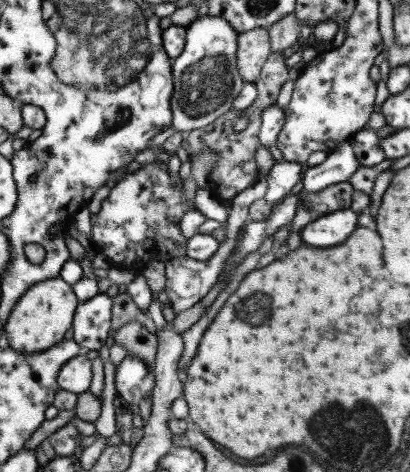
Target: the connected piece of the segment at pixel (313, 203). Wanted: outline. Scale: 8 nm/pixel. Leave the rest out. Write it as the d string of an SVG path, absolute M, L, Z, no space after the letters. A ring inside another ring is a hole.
M349 182L339 183L319 191L307 192L304 187L297 193L301 195L300 205L290 225L290 232L301 233L304 227L329 213L350 209L353 206L355 187Z

